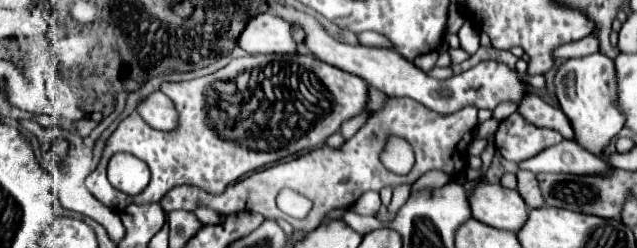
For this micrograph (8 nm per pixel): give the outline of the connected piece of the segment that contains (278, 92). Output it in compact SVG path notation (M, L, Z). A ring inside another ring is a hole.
M297 53L295 55L249 55L249 57L241 57L241 59L231 61L227 67L219 69L213 75L191 79L191 81L181 81L181 83L163 83L161 91L167 97L171 97L171 101L175 103L175 107L179 111L179 129L169 131L169 133L167 131L155 131L137 113L125 117L119 123L119 127L115 129L115 133L109 137L97 171L93 171L85 179L87 189L103 205L111 207L113 211L117 211L117 209L123 211L127 205L131 205L131 201L135 201L135 203L161 201L169 189L173 189L175 185L183 185L183 183L199 185L199 187L211 191L211 193L221 193L229 183L237 181L245 173L257 171L259 167L265 167L269 163L275 163L279 159L295 155L303 149L321 147L327 141L329 135L339 131L343 121L353 119L357 115L363 115L367 111L367 103L369 103L369 85L363 79L359 79L357 75L345 73L345 71L325 63L325 61L319 61L313 55L297 55ZM245 71L259 71L261 77L267 79L267 97L261 101L261 107L259 107L259 99L257 101L251 99L249 103L245 103L243 97L241 97L237 101L237 97L235 99L229 97L231 93L219 89L219 85L217 85L217 81L235 81ZM121 151L139 157L151 169L151 181L149 181L147 189L143 193L139 193L137 197L131 197L123 191L117 191L107 181L107 163L115 153L121 153Z

